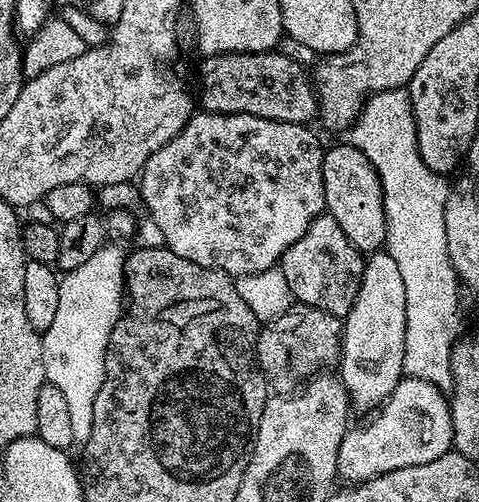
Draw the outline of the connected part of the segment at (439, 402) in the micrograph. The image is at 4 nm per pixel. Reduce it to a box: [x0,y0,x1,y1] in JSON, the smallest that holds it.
[337,376,453,483]

